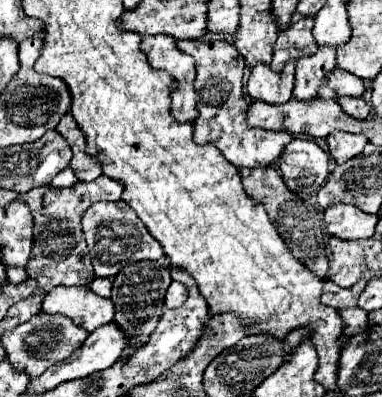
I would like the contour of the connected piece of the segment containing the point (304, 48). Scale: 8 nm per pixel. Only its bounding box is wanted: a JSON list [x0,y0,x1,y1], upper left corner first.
[271,18,317,70]

